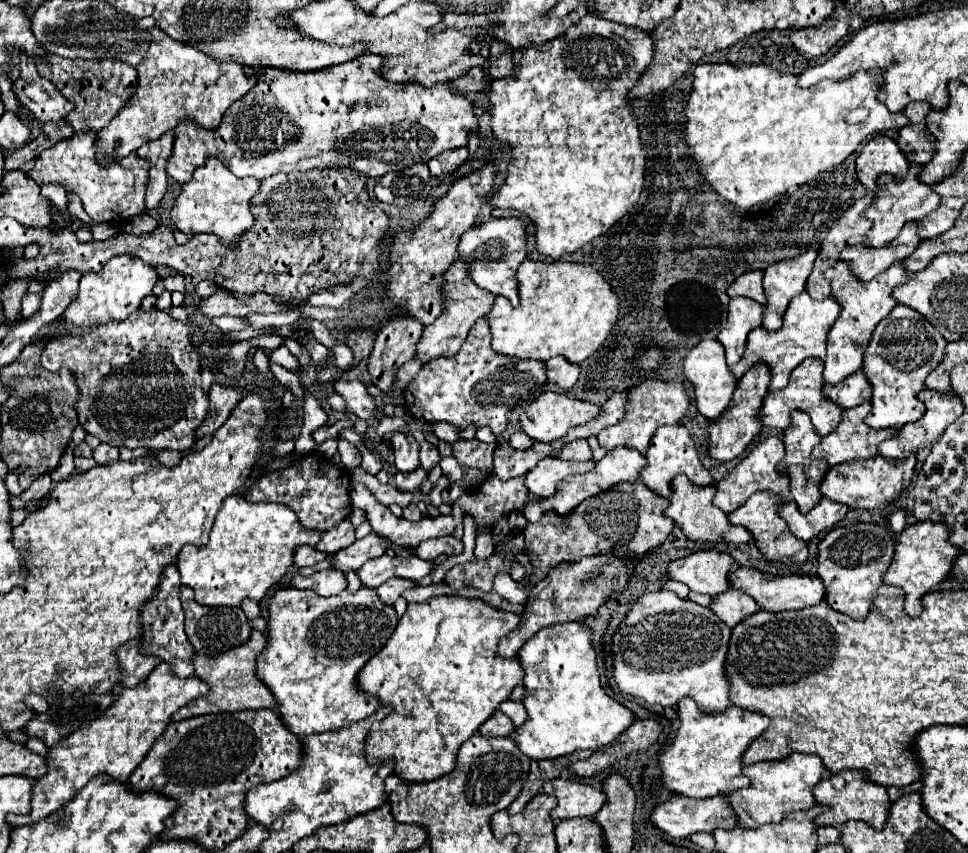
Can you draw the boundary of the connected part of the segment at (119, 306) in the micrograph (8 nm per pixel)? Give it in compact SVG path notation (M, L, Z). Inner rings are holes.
M116 256L106 262L106 266L100 272L86 272L80 278L80 290L78 296L70 302L70 306L64 310L64 314L52 324L42 328L34 342L44 340L50 342L58 336L68 336L70 328L94 328L112 320L126 320L132 312L136 312L146 296L152 294L152 288L156 284L158 276L152 266L142 264L142 260L134 260L132 256ZM68 324L68 334L66 334Z

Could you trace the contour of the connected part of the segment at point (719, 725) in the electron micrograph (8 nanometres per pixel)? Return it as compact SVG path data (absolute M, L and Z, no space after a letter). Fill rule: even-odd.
M682 698L678 702L678 718L680 726L674 742L658 756L662 774L660 782L666 790L688 798L710 798L726 796L726 792L734 792L750 784L742 774L740 758L750 742L770 726L766 716L736 706L730 706L720 714L704 714L698 712L694 700Z

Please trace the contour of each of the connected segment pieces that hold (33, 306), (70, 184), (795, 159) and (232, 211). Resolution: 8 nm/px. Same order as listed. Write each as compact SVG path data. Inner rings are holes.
M26 294L22 298L22 318L30 318L40 308L40 296L38 294Z
M96 132L74 134L72 140L58 142L56 146L44 150L40 158L36 158L36 164L28 176L38 186L60 184L66 192L78 194L86 214L94 222L122 224L132 216L140 216L144 212L146 176L150 166L146 160L130 154L126 160L118 160L118 164L110 164L110 168L98 168L98 164L94 164L94 136Z
M702 64L702 66L696 66L694 68L694 82L692 82L692 92L690 92L690 98L686 102L686 108L684 108L684 144L690 148L688 150L688 156L696 162L696 168L700 172L700 176L706 180L706 184L716 190L720 196L724 196L728 202L736 204L738 208L752 208L760 202L766 202L778 194L784 194L788 188L792 186L802 186L804 182L812 180L818 172L824 172L828 170L830 166L836 166L840 162L844 162L860 144L862 140L866 138L872 138L872 136L878 136L878 134L884 134L888 130L900 130L908 124L906 116L900 112L900 114L890 114L888 108L878 102L876 94L880 92L880 84L882 84L882 72L858 72L854 74L854 78L850 80L844 80L844 82L832 82L828 80L826 86L814 86L814 88L798 88L798 78L796 76L784 76L780 72L774 72L770 66L750 66L750 68L736 68L736 66L730 66L730 64Z
M208 158L202 168L196 168L192 180L182 184L180 196L170 212L174 228L184 234L216 234L222 246L238 248L242 234L254 224L254 216L250 214L250 198L258 192L258 188L258 180L236 178L218 158Z

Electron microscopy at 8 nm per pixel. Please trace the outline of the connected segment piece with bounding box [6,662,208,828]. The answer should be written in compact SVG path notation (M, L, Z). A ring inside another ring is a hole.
M160 662L150 672L150 676L142 680L136 688L124 688L116 696L116 700L106 708L106 712L98 714L94 720L82 724L72 734L64 736L54 748L48 748L44 756L48 772L34 782L32 810L24 816L8 814L6 824L16 828L54 814L80 788L84 788L86 782L90 782L100 774L106 774L118 782L126 782L128 776L134 772L134 768L144 760L154 740L158 740L158 736L166 730L170 716L178 708L186 706L190 700L196 700L206 692L208 688L204 680L196 680L196 676L184 680L176 678L170 672L170 666L166 662Z

